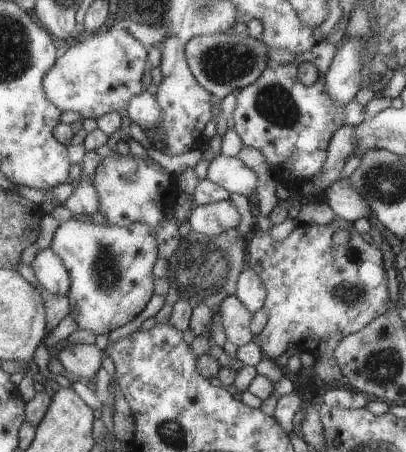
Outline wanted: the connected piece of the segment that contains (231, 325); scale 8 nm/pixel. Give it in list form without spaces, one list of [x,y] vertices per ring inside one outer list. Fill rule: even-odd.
[[[234,295],[227,296],[218,305],[218,308],[221,319],[221,328],[219,329],[225,335],[226,341],[237,348],[255,340],[256,337],[251,335],[249,329],[252,315]]]

